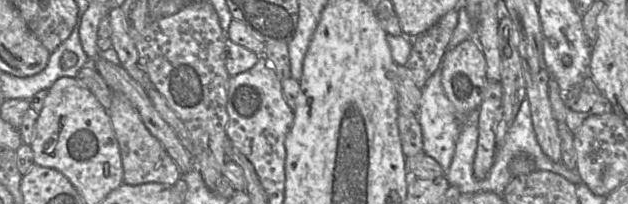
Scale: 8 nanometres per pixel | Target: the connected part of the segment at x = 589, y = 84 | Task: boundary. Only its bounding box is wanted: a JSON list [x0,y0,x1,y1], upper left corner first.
[563,76,612,130]

